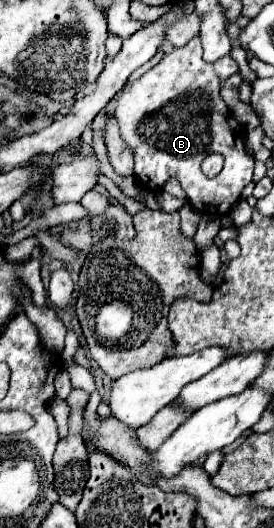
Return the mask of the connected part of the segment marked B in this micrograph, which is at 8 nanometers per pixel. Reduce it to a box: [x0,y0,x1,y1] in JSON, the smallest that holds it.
[91,37,253,215]

